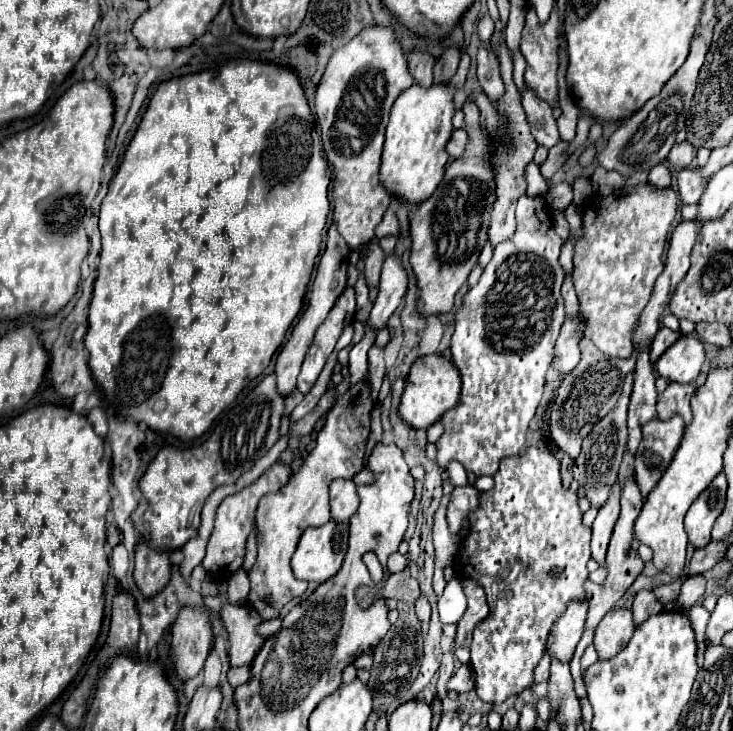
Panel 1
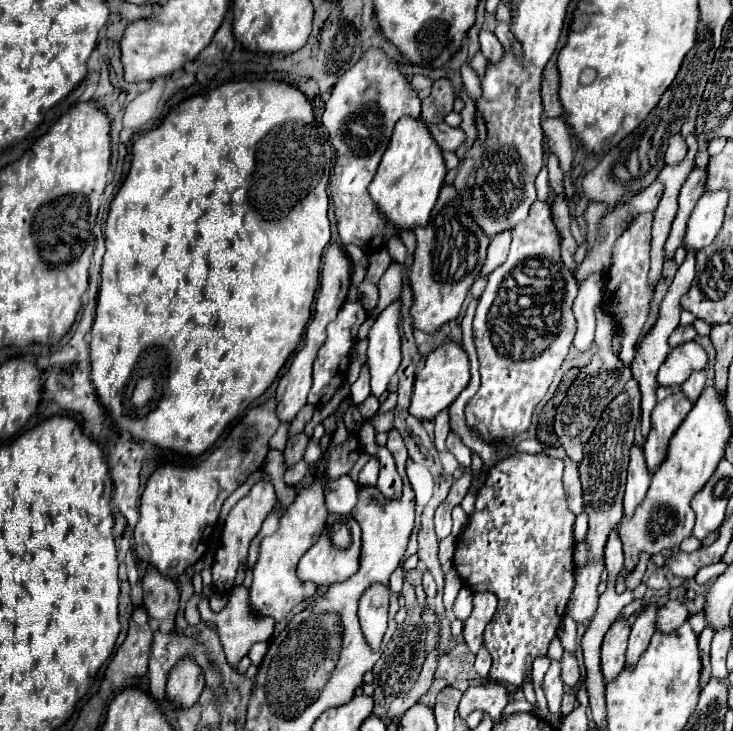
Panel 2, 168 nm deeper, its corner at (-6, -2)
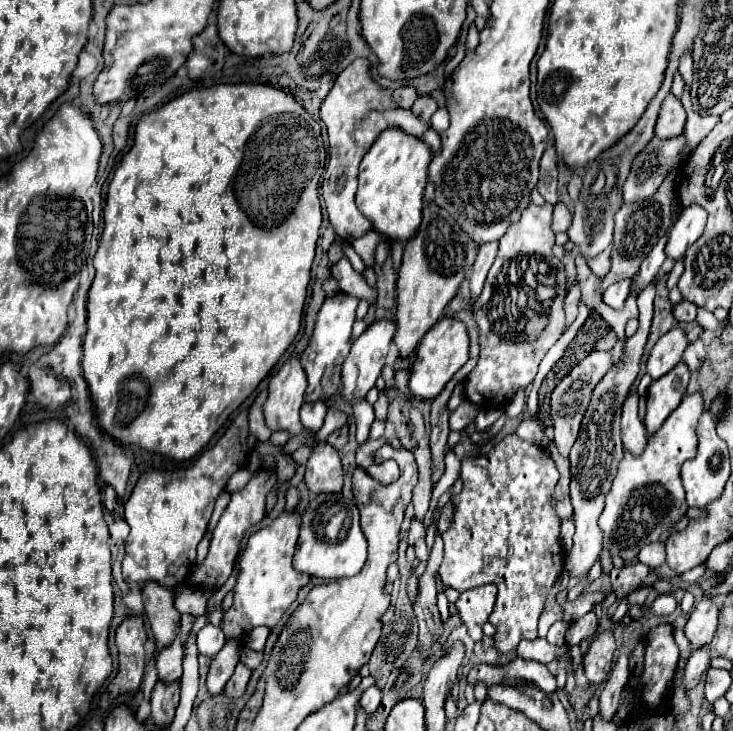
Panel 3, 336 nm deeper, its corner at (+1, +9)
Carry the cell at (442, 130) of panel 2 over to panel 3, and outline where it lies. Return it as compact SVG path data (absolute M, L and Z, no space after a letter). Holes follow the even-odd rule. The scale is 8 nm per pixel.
M354 59L334 81L334 87L330 89L328 97L324 99L320 107L320 119L326 123L328 129L328 143L330 143L330 159L328 167L322 175L324 179L324 201L328 209L328 219L334 229L334 233L352 243L358 237L362 237L368 229L372 229L372 223L358 211L354 203L356 187L358 187L358 165L362 157L368 153L376 137L390 127L396 127L408 135L414 135L422 139L426 133L426 125L406 109L400 109L392 103L392 97L380 89L372 77L368 75L368 61L366 59Z

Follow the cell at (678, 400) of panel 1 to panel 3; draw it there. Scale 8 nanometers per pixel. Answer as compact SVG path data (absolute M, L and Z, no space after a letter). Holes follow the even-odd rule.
M696 339L694 343L690 343L690 345L686 347L686 351L684 351L684 357L682 357L682 359L688 363L690 371L698 369L698 367L700 367L700 363L702 363L702 359L704 359L704 343L702 343L700 339Z

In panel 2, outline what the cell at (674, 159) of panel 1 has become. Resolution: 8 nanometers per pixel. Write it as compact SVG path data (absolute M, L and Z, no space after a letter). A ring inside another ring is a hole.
M681 134L671 136L669 140L669 148L665 152L665 164L681 164L687 156L687 144L685 138Z

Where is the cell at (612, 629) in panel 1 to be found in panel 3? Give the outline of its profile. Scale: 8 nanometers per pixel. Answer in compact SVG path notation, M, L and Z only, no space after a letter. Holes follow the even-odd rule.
M608 629L600 633L584 657L584 671L590 681L590 685L598 685L608 679L608 673L612 669L612 655L616 651L616 639L614 633Z

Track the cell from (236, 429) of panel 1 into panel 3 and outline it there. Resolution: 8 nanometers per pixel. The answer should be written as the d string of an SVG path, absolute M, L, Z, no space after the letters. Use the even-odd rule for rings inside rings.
M242 411L218 439L218 443L206 449L188 469L180 471L148 471L140 475L132 495L126 501L126 521L132 527L126 539L126 557L122 561L124 581L132 587L142 587L148 581L160 583L166 589L176 589L188 573L188 567L196 561L196 545L208 529L208 521L214 509L214 501L232 473L236 473L246 461L246 437L248 437L248 413Z

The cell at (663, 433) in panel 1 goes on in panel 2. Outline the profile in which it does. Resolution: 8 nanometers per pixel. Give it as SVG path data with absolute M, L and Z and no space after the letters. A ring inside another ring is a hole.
M681 392L671 394L669 398L665 398L655 406L651 414L651 432L643 444L645 462L651 474L663 464L669 442L677 432L677 428L681 426L681 422L685 420L685 416L689 414L689 410L691 410L691 404Z

